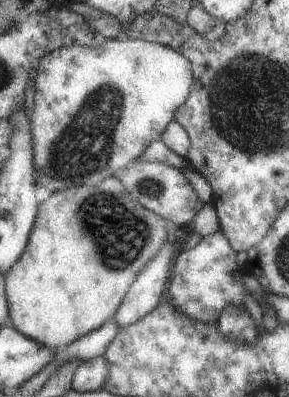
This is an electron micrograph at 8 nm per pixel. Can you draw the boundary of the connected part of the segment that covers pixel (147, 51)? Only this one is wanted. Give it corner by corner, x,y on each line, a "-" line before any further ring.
99,35
95,42
92,46
76,44
75,42
63,44
63,46
55,48
47,54
43,54
37,62
37,69
34,71
35,94
33,94
33,110
30,118
34,185
47,189
50,194
73,187
75,184
77,186
81,186
81,184
95,186
103,178
112,176
112,173
119,168
129,165
144,152
149,144
159,140
161,132
167,128
169,122
173,121
174,113
189,95
189,90
192,90
193,76
189,62
185,60
182,54
173,52
167,46
137,39
127,39
125,36
104,38

